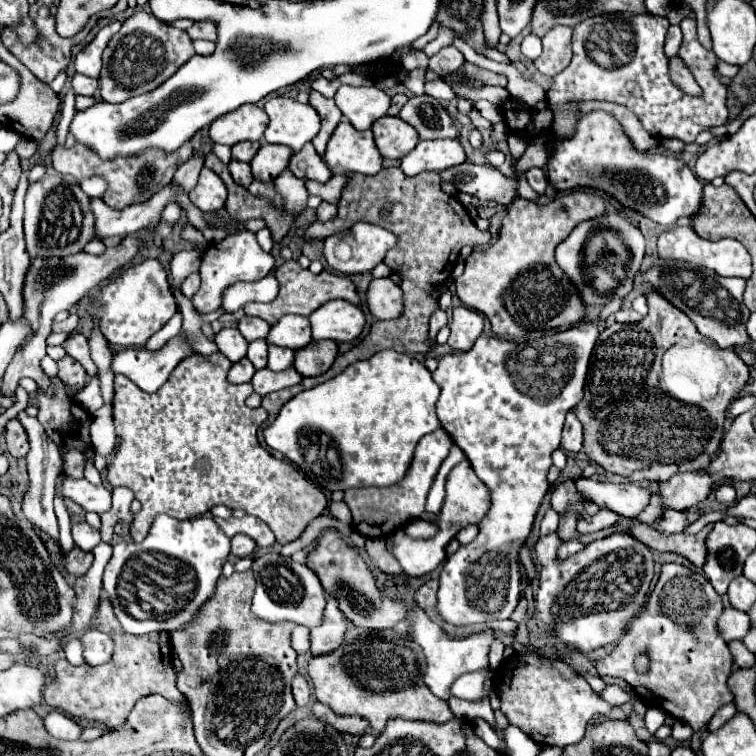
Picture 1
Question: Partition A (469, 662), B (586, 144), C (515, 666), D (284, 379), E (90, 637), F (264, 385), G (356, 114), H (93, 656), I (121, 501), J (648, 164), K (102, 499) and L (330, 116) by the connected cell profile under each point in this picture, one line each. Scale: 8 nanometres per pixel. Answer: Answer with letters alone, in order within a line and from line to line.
A
B J
C
D F
E H
G
I
K
L

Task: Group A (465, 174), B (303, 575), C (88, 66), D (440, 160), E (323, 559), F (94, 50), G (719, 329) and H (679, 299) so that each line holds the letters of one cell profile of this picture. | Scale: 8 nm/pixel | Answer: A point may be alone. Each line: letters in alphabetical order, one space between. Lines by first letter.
A
B
C F
D
E
G H

